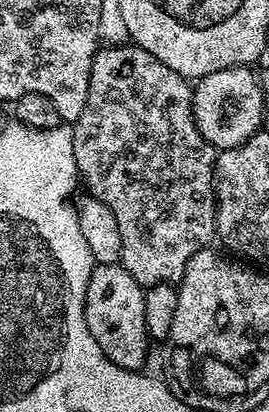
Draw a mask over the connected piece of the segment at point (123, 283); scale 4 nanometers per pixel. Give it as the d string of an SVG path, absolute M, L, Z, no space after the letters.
M121 262L100 263L90 274L86 290L84 317L96 345L112 363L129 371L142 371L145 368L146 354L150 351L152 340L144 325L145 290L124 269Z

